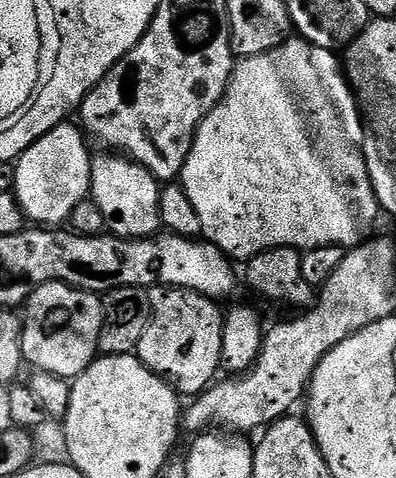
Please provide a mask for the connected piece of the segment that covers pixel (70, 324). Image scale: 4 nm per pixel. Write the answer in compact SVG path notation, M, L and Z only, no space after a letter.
M49 282L33 291L24 303L21 347L28 365L57 378L78 378L98 357L99 332L103 328L101 298L88 290L77 290L65 282Z

